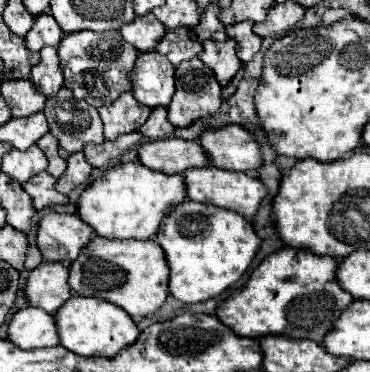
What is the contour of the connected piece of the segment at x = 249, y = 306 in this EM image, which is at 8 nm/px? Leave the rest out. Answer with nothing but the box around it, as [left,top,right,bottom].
[217,247,353,343]

